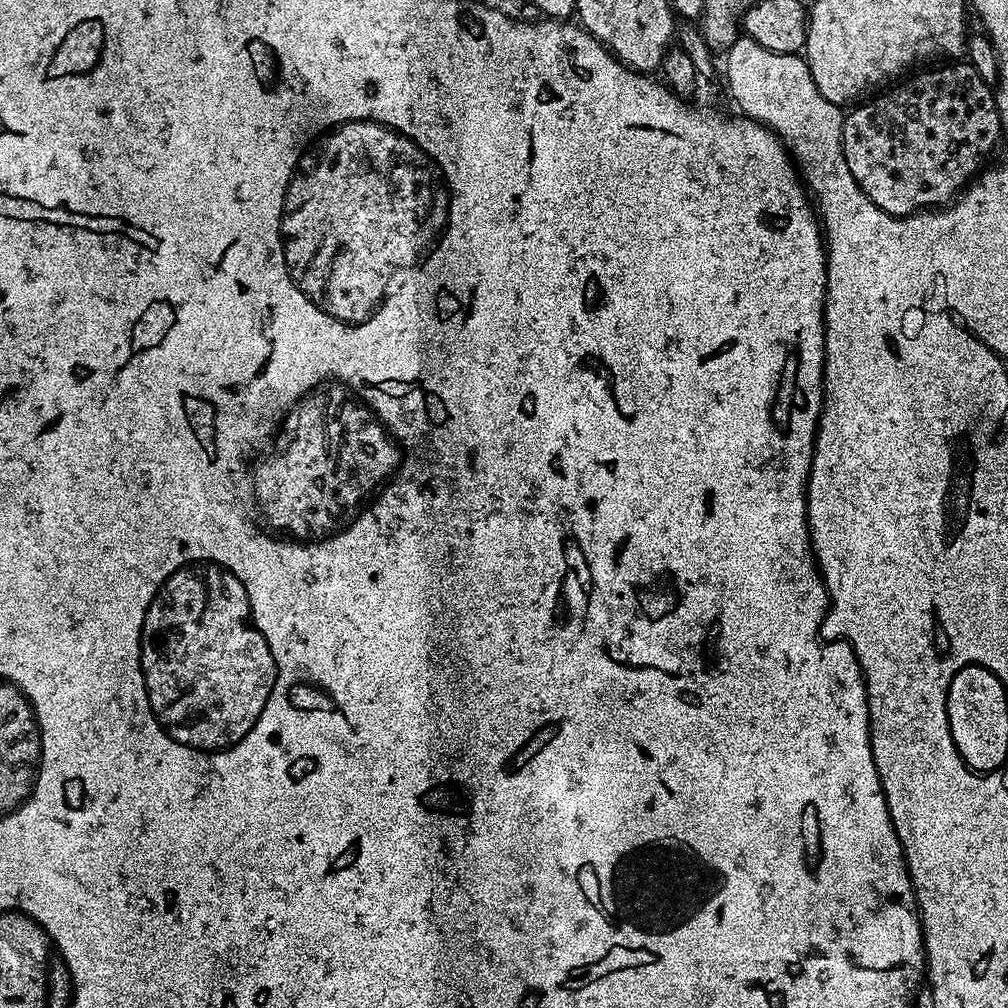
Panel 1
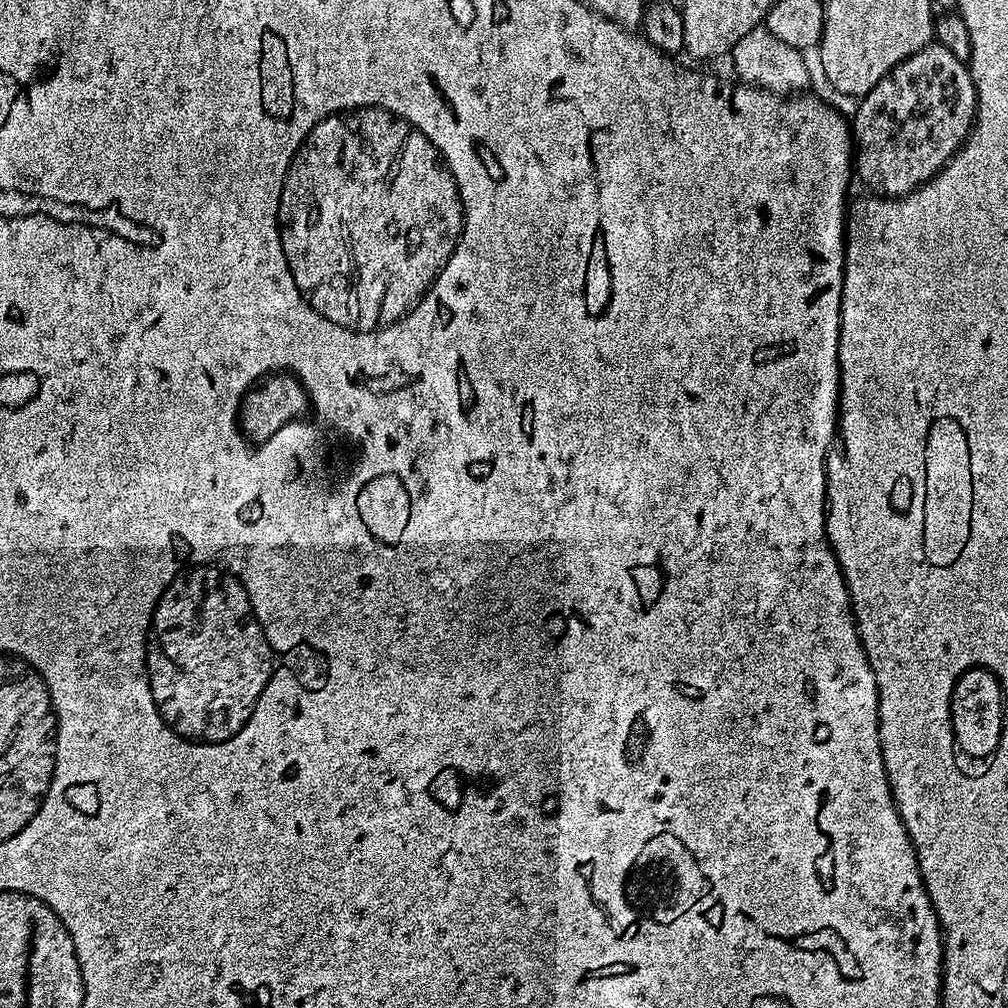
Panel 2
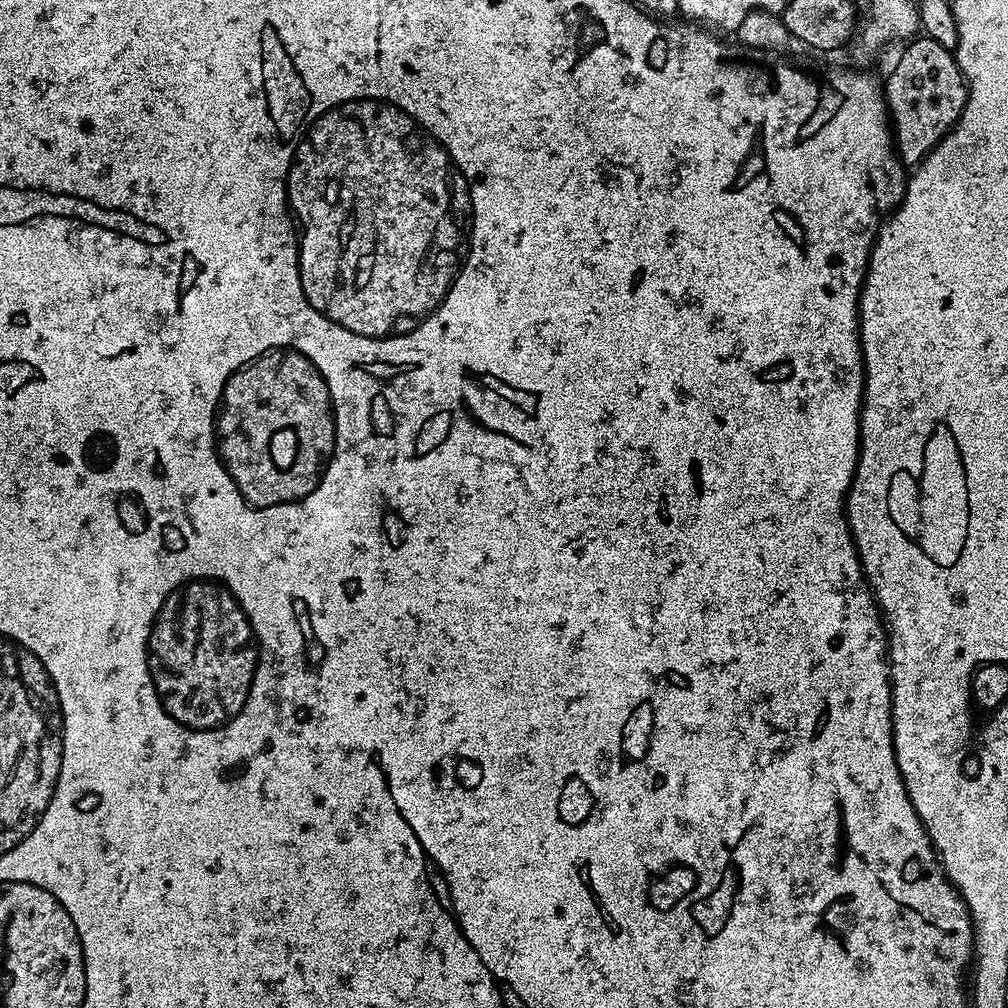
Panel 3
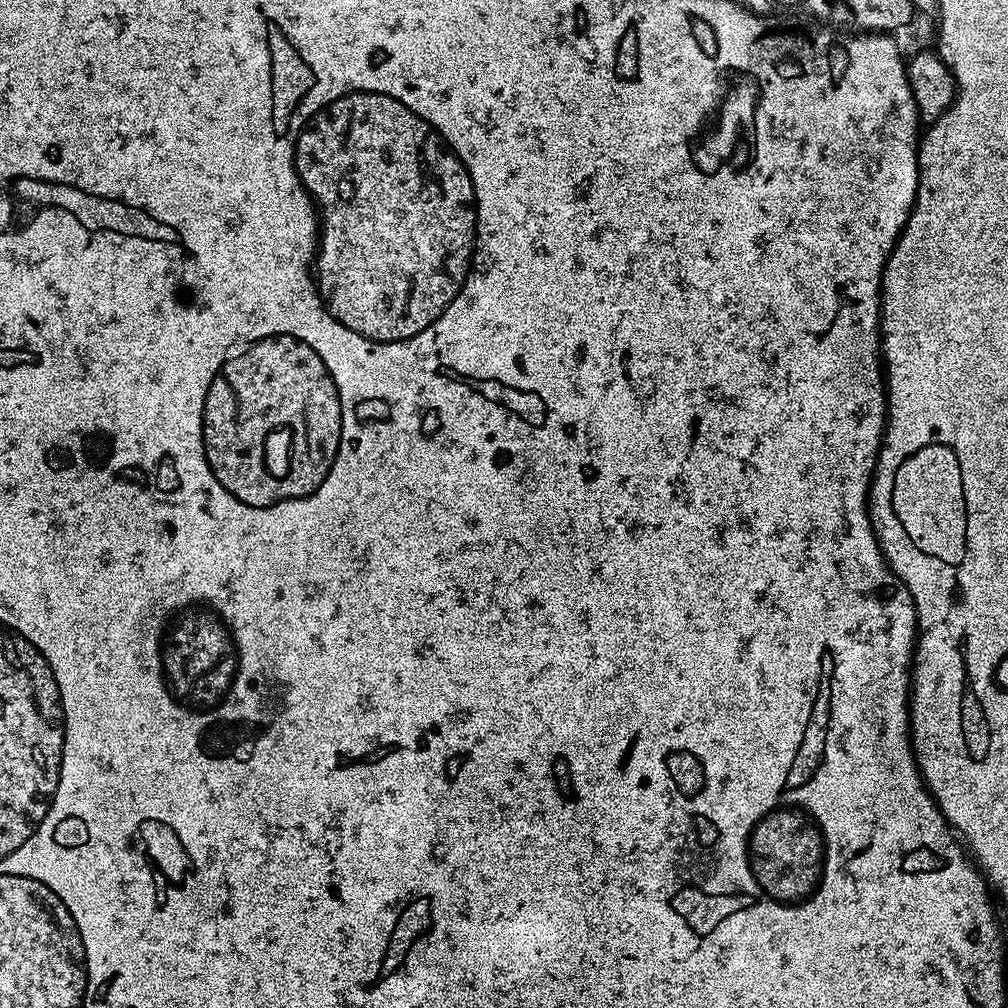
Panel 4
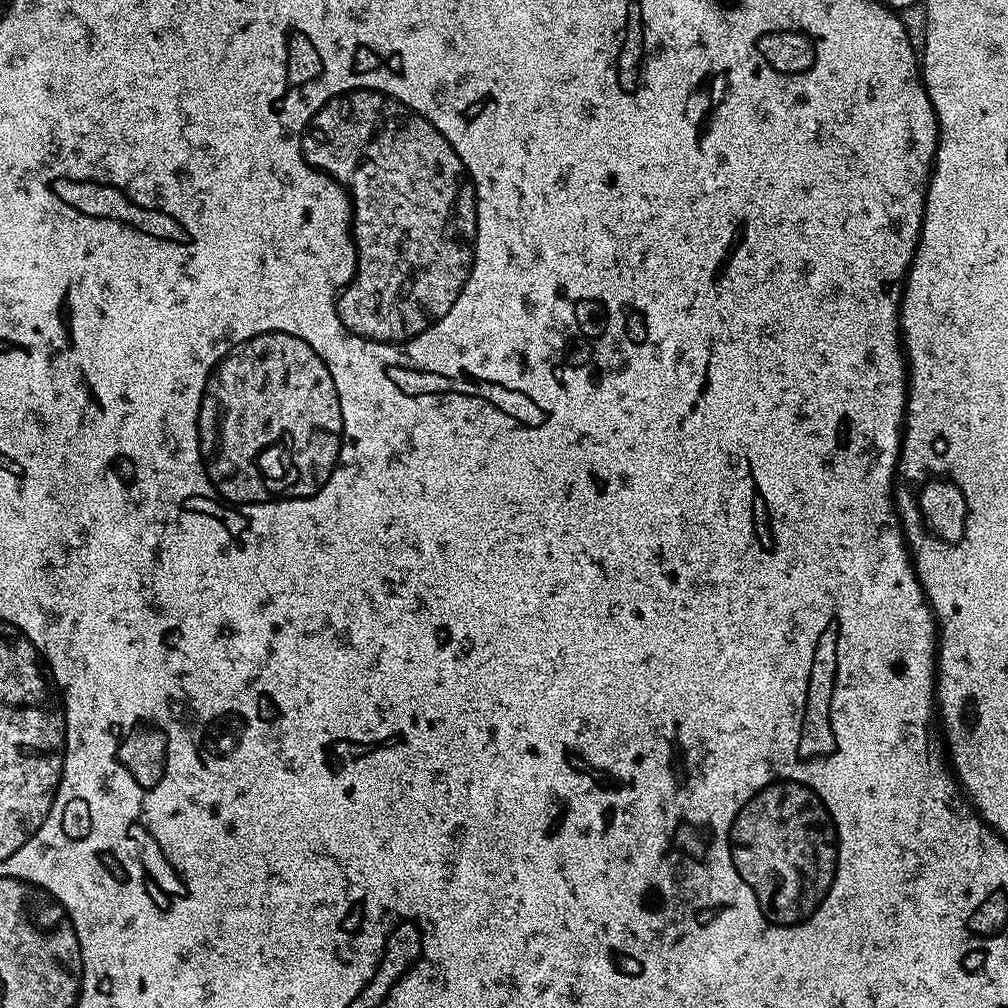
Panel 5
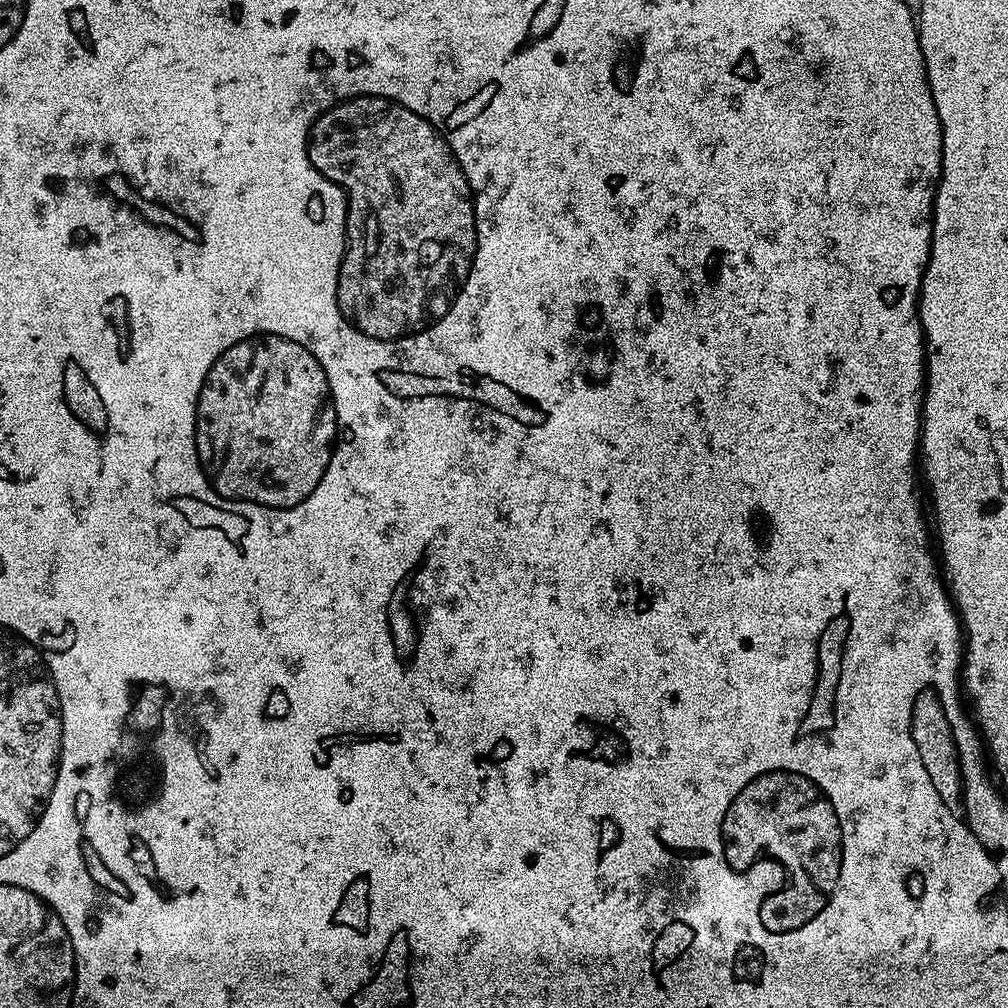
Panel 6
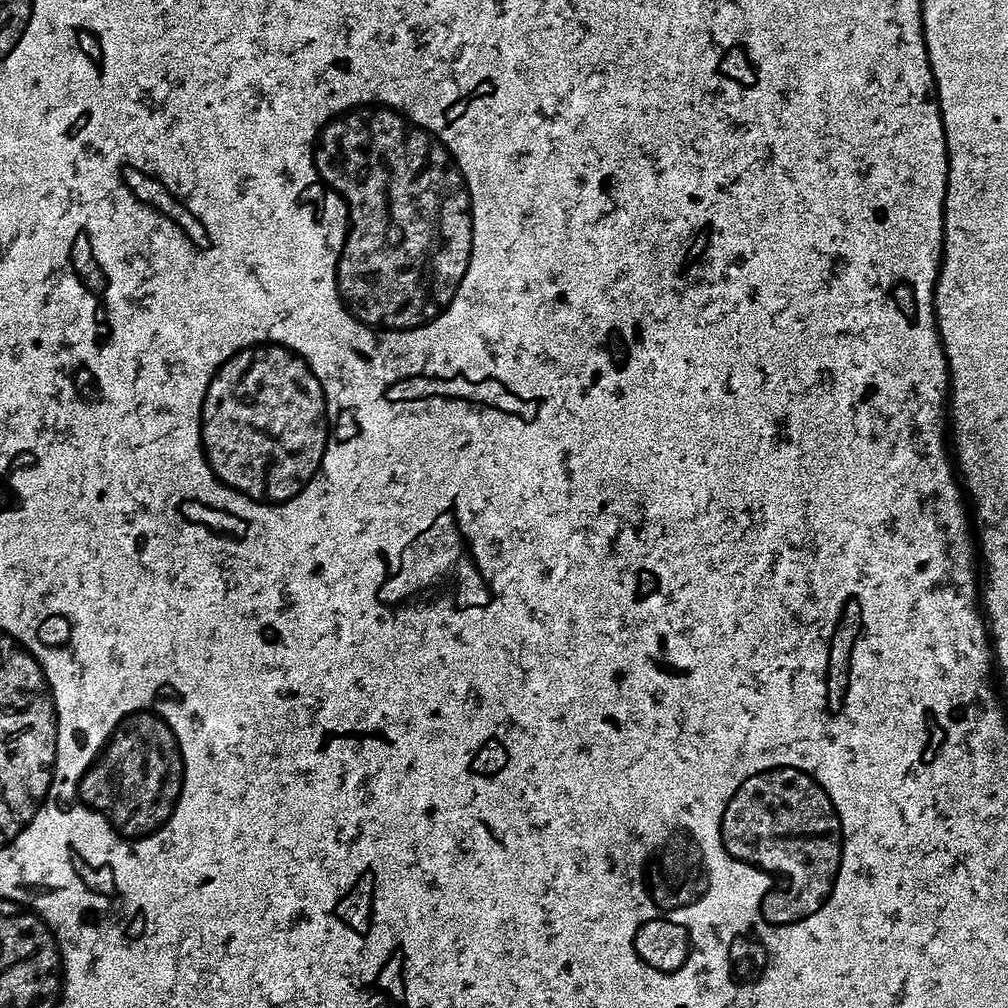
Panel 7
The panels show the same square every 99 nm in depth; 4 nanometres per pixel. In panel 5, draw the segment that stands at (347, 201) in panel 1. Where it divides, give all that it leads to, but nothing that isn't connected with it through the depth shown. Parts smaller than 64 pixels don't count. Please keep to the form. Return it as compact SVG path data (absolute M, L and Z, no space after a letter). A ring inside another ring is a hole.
M353 88L343 96L335 96L333 100L328 100L313 114L308 121L308 127L304 129L300 149L304 151L305 162L344 185L352 201L350 231L356 246L354 275L349 280L348 287L339 293L336 301L336 312L345 330L354 336L360 336L363 340L377 340L379 344L398 344L404 341L404 332L408 332L408 328L400 328L400 324L424 324L428 328L444 317L440 313L440 288L452 288L452 284L456 284L456 276L448 276L448 272L452 272L452 264L444 260L444 256L448 256L448 244L440 244L440 240L444 240L444 236L440 236L440 224L476 224L476 187L472 185L472 179L468 176L462 158L458 158L452 143L428 119L419 116L415 110L407 108L393 96L369 88ZM432 252L436 252L436 260L428 260ZM440 252L444 252L444 256L440 256ZM444 264L448 264L448 268L444 268ZM440 272L444 272L444 276L440 276ZM428 308L432 308L432 312L428 312Z

